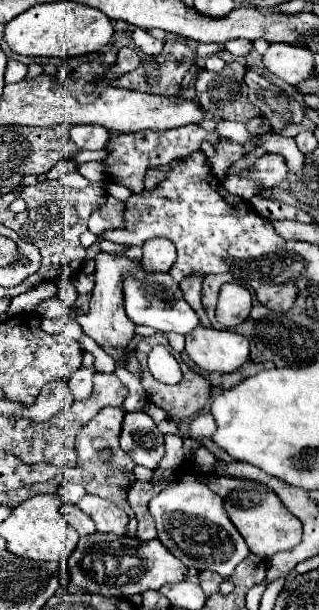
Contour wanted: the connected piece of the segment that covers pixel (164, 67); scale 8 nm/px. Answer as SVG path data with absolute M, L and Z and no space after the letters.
M167 42L159 56L141 54L141 64L115 80L117 86L159 96L177 96L195 52L183 42Z

